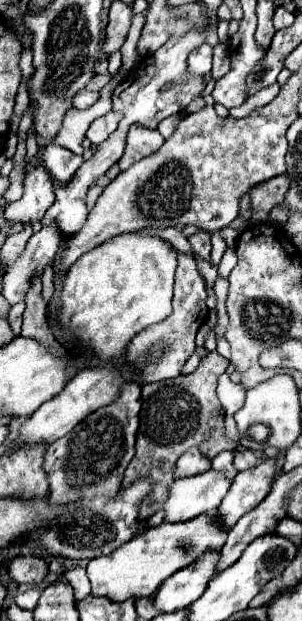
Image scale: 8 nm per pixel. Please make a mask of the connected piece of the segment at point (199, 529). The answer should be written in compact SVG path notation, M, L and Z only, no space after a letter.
M199 516L183 524L163 522L161 526L147 528L137 534L129 544L121 544L117 552L109 556L99 556L87 564L87 576L91 580L93 596L107 596L113 602L123 602L127 598L145 598L157 592L161 582L169 578L179 568L191 564L205 548L221 548L225 544L227 530L213 524L213 516Z

